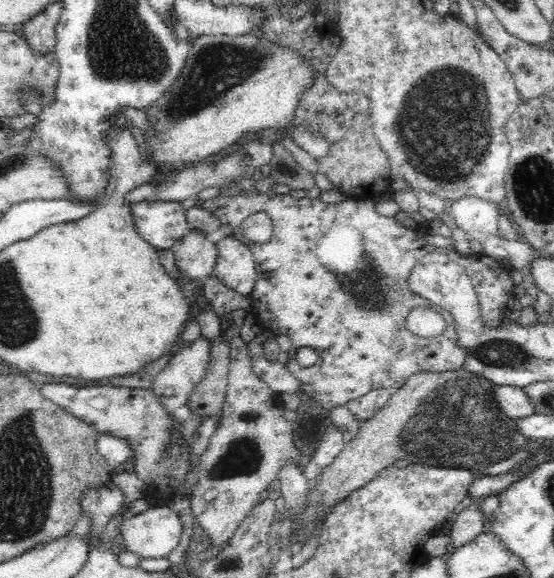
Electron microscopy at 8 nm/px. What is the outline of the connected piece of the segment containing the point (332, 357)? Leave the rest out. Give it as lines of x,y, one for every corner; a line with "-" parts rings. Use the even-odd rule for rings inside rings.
243,190
242,195
229,195
228,197
221,197
221,195
216,196
213,199
202,200
202,206
207,209
211,214
220,218
222,224
229,224
231,228
233,228
233,236
240,240
241,243
246,244
247,246
252,248
252,257
254,258
254,263
257,269
257,272
272,272
272,275
268,279
259,279
255,281
251,292
248,294
251,299
252,308
250,310
251,314
253,314
256,319
262,324
264,329
270,330
275,335
284,334
287,335
292,340
291,348
289,349
288,354
290,355
288,362
286,363
287,368
295,375
295,378
299,380
301,383
301,389
303,389
303,393
308,395
313,401
319,403
322,407
327,410
331,410
338,406
345,406
349,400
355,400
357,398
361,398
361,396
365,396
371,392
371,390
376,389
391,389
393,391
402,388
403,384
405,384
406,379
413,376
413,374
417,374
417,372
437,372
439,370
457,370
459,366
462,366
466,359
466,348
462,348
462,346
458,346
457,342
457,333
456,333
456,322
453,318
453,315
441,308
439,305
432,304
431,301
423,298
422,296
417,296
413,294
408,285
409,274
413,270
413,267
417,264
417,261
420,258
423,258
425,254
435,253
438,251
446,252
451,261
455,261
461,267
465,268
465,273
469,276
471,283
473,284
473,289
477,295
479,301
479,309
482,313
482,319
485,326
489,328
495,328
501,324
502,315
510,311
511,313
515,313
517,311
522,310
521,304
516,302
516,293
517,287
514,286
513,280
509,276
505,276
505,270
501,270
499,268
499,274
497,274
497,270
491,270
490,265
494,261
494,258
491,256
482,255
468,255
461,256
456,255
453,250
441,249
439,247
435,247
422,237
424,234
428,233
428,225
427,226
417,226
417,227
409,227
409,226
401,226
398,223
398,220
395,220
393,217
387,217
379,215
376,211
377,201
369,198
356,198
351,197
347,198
345,201
340,203
325,203
321,201
319,198
310,199
309,197
303,197
301,199
296,199
291,197
289,194
273,194
273,196
267,196
267,194
261,194
261,192
254,192
250,190
-
265,211
271,220
273,220
274,233
273,236
263,244
254,245
243,232
241,228
241,223
247,218
250,214
255,214
258,212
-
415,307
429,307
435,311
437,311
447,323
443,334
439,334
439,336
433,336
433,338
421,338
420,336
415,336
409,332
409,329
406,327
406,318
409,316
409,313
-
301,346
311,346
314,348
315,352
319,355
318,359
315,361
314,365
309,367
301,367
299,363
296,361
296,353
301,348

